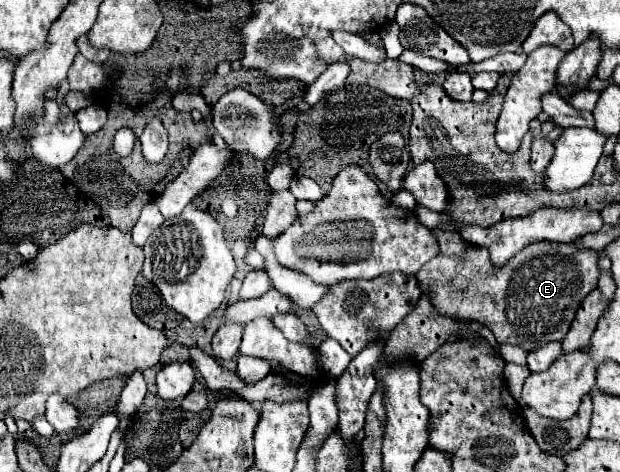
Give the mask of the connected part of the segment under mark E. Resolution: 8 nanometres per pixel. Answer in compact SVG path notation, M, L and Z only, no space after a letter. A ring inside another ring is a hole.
M533 242L519 250L505 266L493 266L489 258L489 250L469 244L461 258L453 256L435 256L431 258L419 272L417 280L421 292L427 294L441 316L461 318L461 320L475 320L487 326L497 342L521 346L523 350L531 352L549 342L563 340L581 300L597 288L599 280L599 254L595 250L581 250L573 244L557 244L557 242Z

